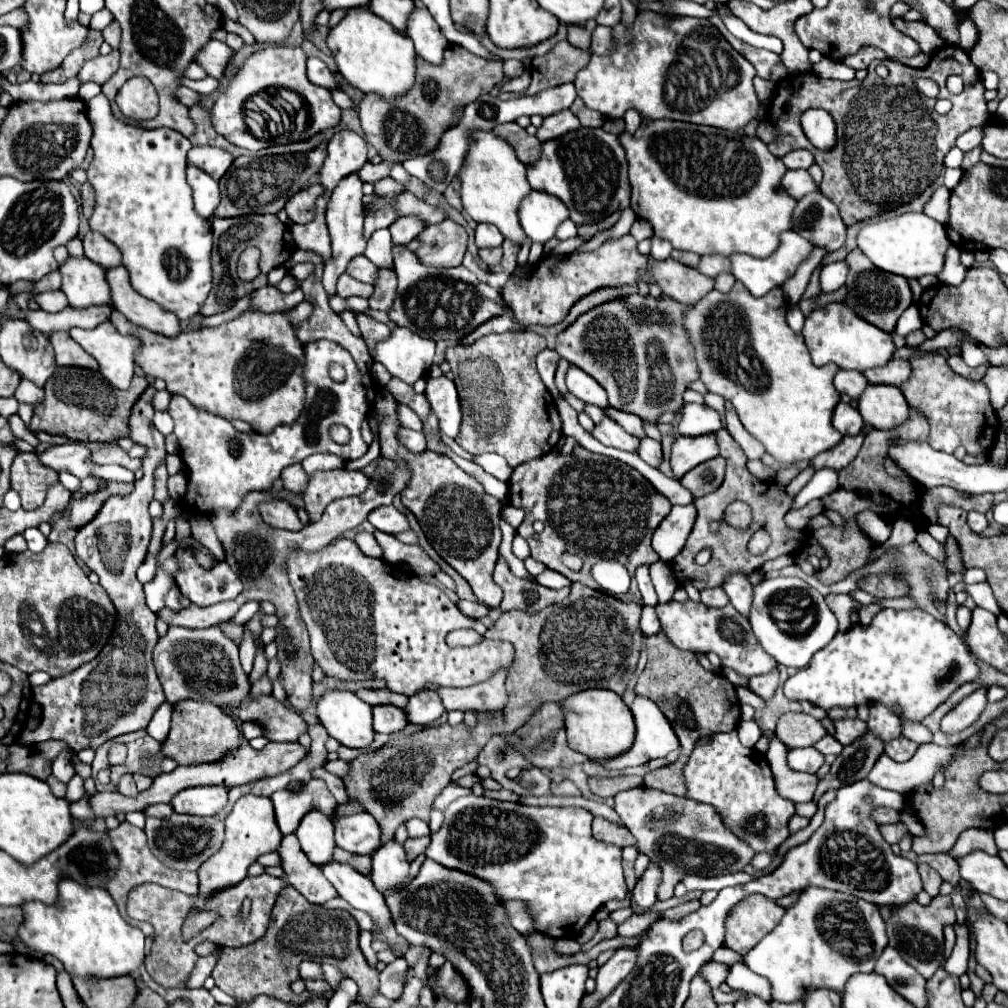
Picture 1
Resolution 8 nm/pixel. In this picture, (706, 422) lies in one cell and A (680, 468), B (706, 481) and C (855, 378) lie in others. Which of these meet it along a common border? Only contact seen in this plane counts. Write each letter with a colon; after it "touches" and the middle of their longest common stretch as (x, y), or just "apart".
A: touches (695, 435)
B: apart
C: apart

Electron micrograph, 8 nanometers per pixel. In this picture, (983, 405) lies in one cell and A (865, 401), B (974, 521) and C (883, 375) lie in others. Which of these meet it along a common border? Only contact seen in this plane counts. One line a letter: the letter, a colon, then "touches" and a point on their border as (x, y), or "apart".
A: touches (904, 397)
B: apart
C: touches (910, 375)

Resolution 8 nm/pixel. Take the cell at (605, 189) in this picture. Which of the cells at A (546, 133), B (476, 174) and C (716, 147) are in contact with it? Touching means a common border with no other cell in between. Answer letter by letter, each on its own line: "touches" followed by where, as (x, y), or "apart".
A: touches (561, 135)
B: touches (527, 179)
C: touches (627, 169)

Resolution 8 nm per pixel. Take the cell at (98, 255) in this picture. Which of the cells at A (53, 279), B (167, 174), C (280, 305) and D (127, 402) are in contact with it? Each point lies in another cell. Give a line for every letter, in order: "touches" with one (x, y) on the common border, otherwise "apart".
A: apart
B: touches (110, 242)
C: apart
D: apart

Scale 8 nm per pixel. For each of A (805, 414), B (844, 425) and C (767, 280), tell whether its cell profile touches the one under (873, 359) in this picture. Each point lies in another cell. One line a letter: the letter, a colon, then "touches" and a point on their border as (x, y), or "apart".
A: touches (811, 358)
B: apart
C: apart

